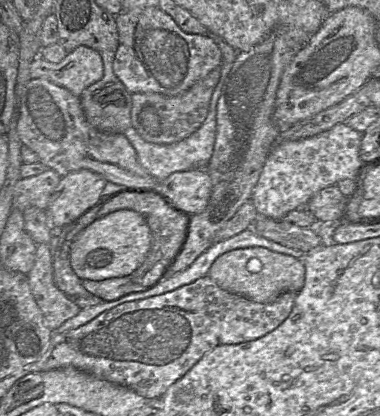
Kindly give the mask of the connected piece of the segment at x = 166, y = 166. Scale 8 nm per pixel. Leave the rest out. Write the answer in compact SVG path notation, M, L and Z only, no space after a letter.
M207 31L205 35L211 38L219 47L222 54L222 64L220 65L220 80L213 91L208 114L203 124L189 137L172 144L155 144L147 142L138 134L138 132L132 126L126 129L123 133L135 149L139 164L158 181L165 180L167 177L169 177L175 172L195 169L206 169L213 154L216 138L217 103L224 82L227 78L229 71L231 70L233 62L236 59L238 51L228 45L221 37L211 33L210 31Z

